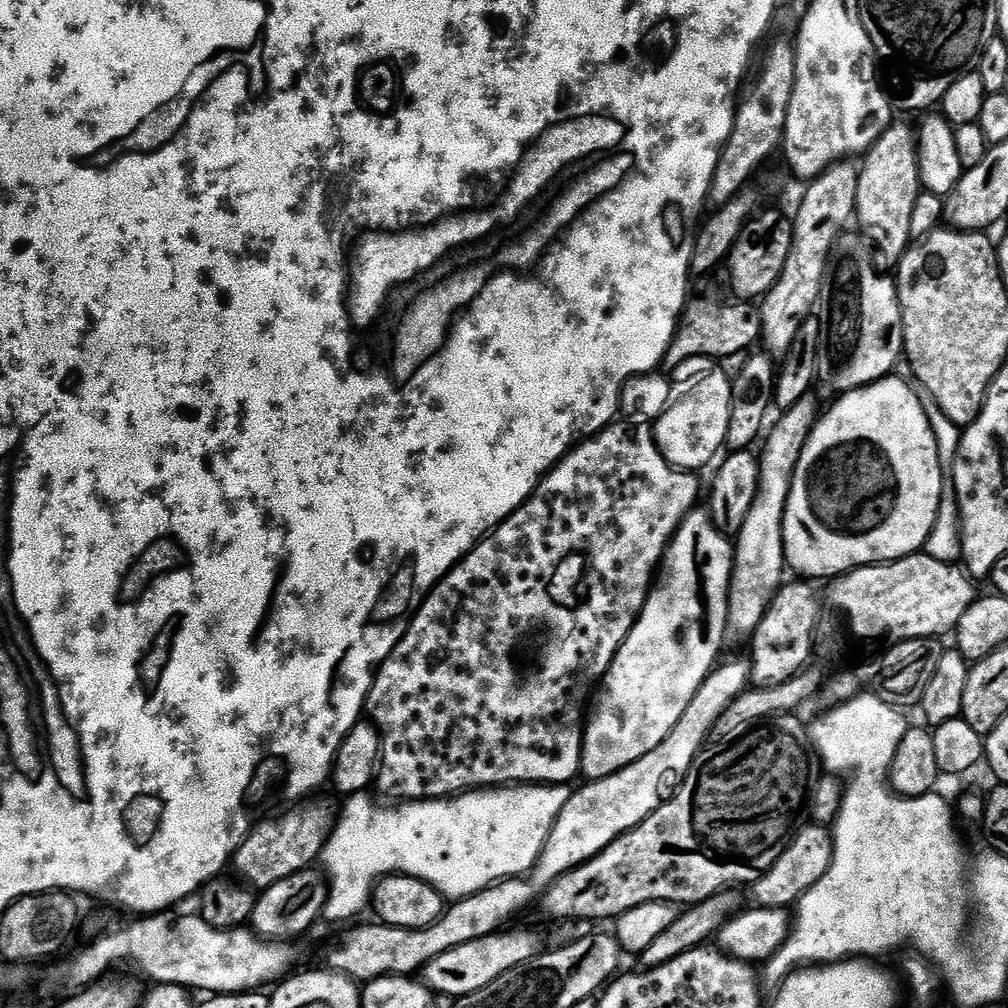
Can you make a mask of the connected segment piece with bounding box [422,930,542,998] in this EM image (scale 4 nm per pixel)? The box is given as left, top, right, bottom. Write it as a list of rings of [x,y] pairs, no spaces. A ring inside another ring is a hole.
[[[501,930],[492,936],[466,942],[454,950],[446,950],[446,954],[438,954],[438,958],[434,958],[422,970],[423,983],[441,997],[442,995],[452,996],[451,998],[469,996],[490,986],[490,982],[494,982],[499,976],[509,972],[511,968],[533,960],[541,951],[542,945],[534,933],[508,931]]]

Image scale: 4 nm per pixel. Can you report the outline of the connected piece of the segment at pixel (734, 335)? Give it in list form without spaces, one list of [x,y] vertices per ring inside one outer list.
[[[689,299],[680,317],[676,337],[664,355],[663,367],[676,369],[690,359],[700,357],[721,358],[736,356],[739,352],[747,353],[752,343],[761,339],[761,309],[752,302],[731,302],[723,304],[720,300]]]

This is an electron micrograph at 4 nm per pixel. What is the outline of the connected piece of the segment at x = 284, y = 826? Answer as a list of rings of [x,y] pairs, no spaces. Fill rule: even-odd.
[[[304,802],[301,808],[296,808],[293,812],[285,814],[281,820],[264,820],[255,825],[248,837],[244,840],[244,844],[236,851],[234,864],[240,867],[240,872],[245,876],[243,879],[249,885],[257,884],[257,889],[263,890],[274,886],[278,882],[282,882],[286,878],[290,878],[294,874],[311,869],[312,864],[317,863],[318,857],[323,853],[325,844],[328,843],[328,838],[332,834],[334,827],[334,812],[327,808],[324,804],[308,804],[312,802]]]

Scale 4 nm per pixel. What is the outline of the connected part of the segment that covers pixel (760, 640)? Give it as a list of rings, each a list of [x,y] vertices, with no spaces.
[[[785,583],[768,607],[768,613],[756,627],[750,637],[752,656],[750,655],[750,680],[757,689],[782,686],[799,672],[805,671],[804,664],[814,656],[814,637],[816,635],[816,620],[820,616],[821,601],[818,592],[811,588],[811,583]]]

